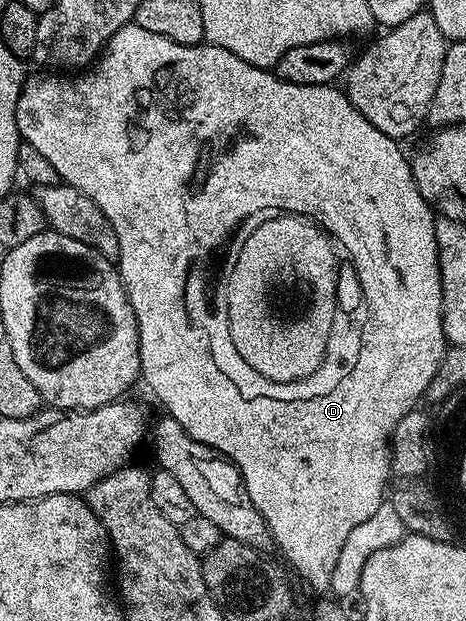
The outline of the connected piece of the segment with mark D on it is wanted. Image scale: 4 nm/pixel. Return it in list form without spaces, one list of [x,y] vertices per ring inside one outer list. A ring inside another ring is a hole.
[[[134,21],[127,23],[122,29],[118,29],[118,33],[114,33],[114,37],[110,37],[110,41],[105,45],[99,58],[95,60],[94,65],[89,66],[83,73],[73,74],[76,75],[73,79],[67,79],[64,76],[67,74],[64,73],[44,74],[48,75],[36,75],[33,79],[31,76],[24,80],[24,88],[18,97],[18,105],[16,106],[16,120],[18,121],[20,137],[23,142],[34,145],[34,149],[38,149],[38,153],[42,153],[42,157],[46,157],[46,161],[50,161],[50,165],[54,165],[54,169],[60,174],[61,180],[67,186],[78,189],[83,195],[90,197],[90,201],[94,201],[94,205],[98,205],[98,209],[102,209],[106,221],[110,221],[110,225],[118,237],[120,279],[124,282],[128,300],[134,309],[134,317],[138,321],[142,383],[145,383],[156,394],[157,401],[168,410],[165,411],[167,418],[178,421],[178,425],[182,425],[182,429],[186,429],[186,433],[190,433],[190,437],[194,437],[194,441],[202,441],[202,445],[210,445],[215,454],[229,459],[239,469],[242,481],[246,485],[246,493],[250,493],[250,501],[254,501],[258,513],[262,513],[268,526],[268,532],[272,535],[274,547],[277,547],[292,562],[293,569],[314,590],[324,591],[327,589],[328,591],[333,586],[334,565],[338,565],[338,553],[342,553],[342,545],[346,541],[346,537],[350,537],[350,529],[354,529],[354,525],[362,525],[362,521],[366,521],[366,517],[374,517],[374,513],[378,513],[378,509],[386,501],[386,492],[389,490],[388,479],[390,480],[392,475],[392,434],[394,429],[398,425],[398,421],[402,421],[402,417],[406,417],[406,413],[413,411],[419,404],[416,402],[427,396],[430,381],[434,381],[434,377],[450,347],[442,329],[442,317],[444,316],[442,301],[444,298],[442,297],[442,273],[440,272],[438,241],[436,240],[437,216],[432,215],[433,208],[424,200],[414,181],[409,156],[406,151],[404,155],[403,149],[400,148],[401,144],[397,140],[382,133],[382,129],[374,129],[374,125],[370,125],[370,121],[366,121],[366,117],[362,117],[362,113],[358,113],[356,106],[348,100],[347,94],[341,88],[339,91],[339,86],[327,83],[322,85],[287,83],[279,79],[271,70],[255,67],[238,57],[234,57],[234,53],[230,53],[230,49],[216,47],[207,41],[194,45],[178,45],[178,41],[170,41],[170,37],[150,33],[150,29],[142,29]]]

